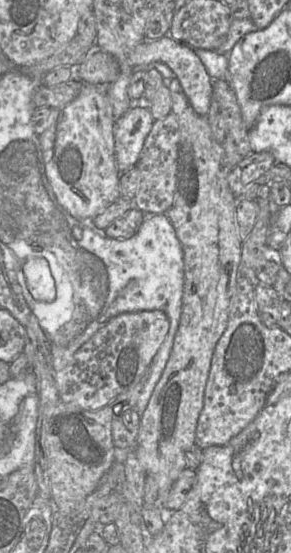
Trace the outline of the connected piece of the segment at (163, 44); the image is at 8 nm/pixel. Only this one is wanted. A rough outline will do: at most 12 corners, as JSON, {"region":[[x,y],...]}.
{"region":[[166,35],[144,40],[134,69],[166,64],[195,112],[207,117],[214,80],[193,48]]}

